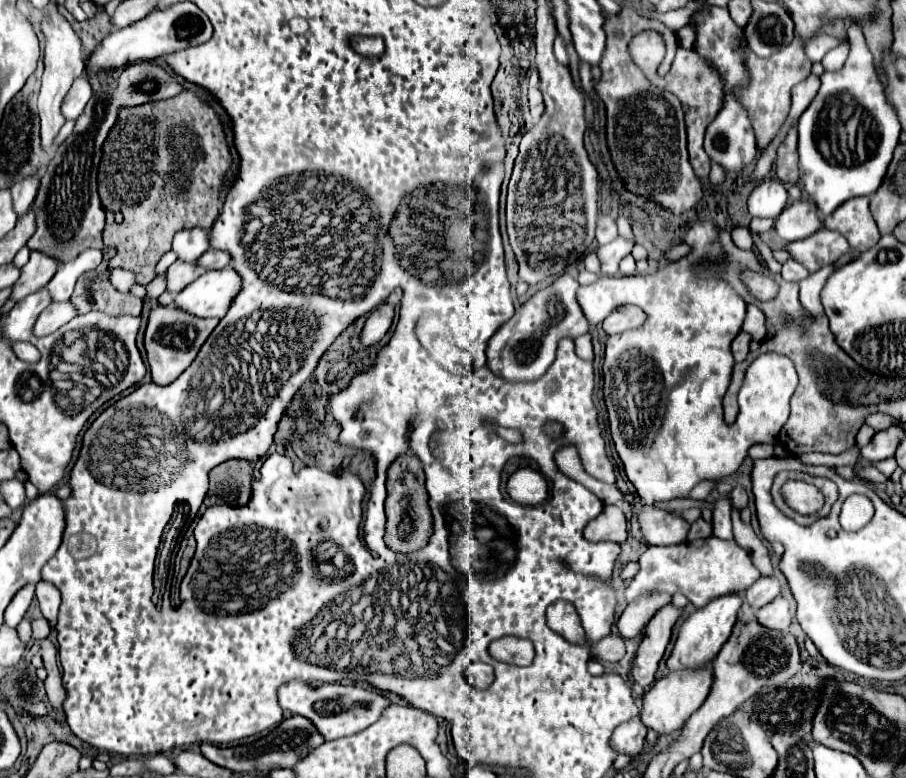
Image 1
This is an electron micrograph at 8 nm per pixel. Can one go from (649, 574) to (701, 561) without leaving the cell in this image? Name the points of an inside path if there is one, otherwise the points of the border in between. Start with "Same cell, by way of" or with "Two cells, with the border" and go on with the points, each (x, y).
Same cell, by way of (675, 570)

